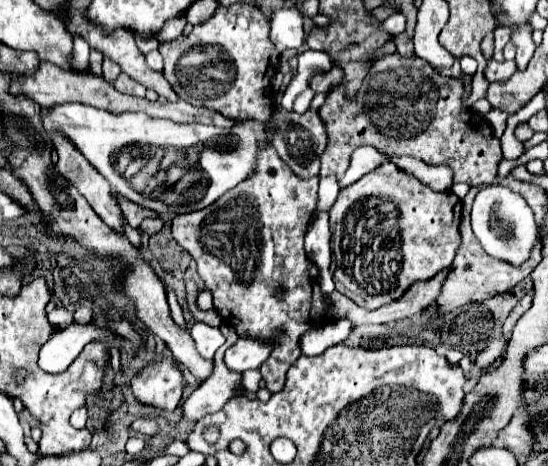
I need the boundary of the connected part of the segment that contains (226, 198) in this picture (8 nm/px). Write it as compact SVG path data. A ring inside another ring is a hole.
M262 148L254 174L222 194L222 198L208 208L178 214L172 220L172 236L196 260L198 274L212 290L214 306L222 320L232 324L242 338L246 336L272 344L270 358L260 366L266 388L272 394L282 390L288 368L302 354L300 336L308 328L320 324L324 318L334 320L342 316L354 326L412 318L434 302L442 288L442 278L446 278L446 270L442 270L426 282L416 282L398 302L378 310L360 308L350 298L334 292L330 294L334 306L328 312L324 300L320 300L324 296L320 290L320 272L304 252L304 234L316 204L318 178L298 178L286 162L278 158L274 148ZM280 286L286 286L286 292L278 298L274 292L278 292Z

